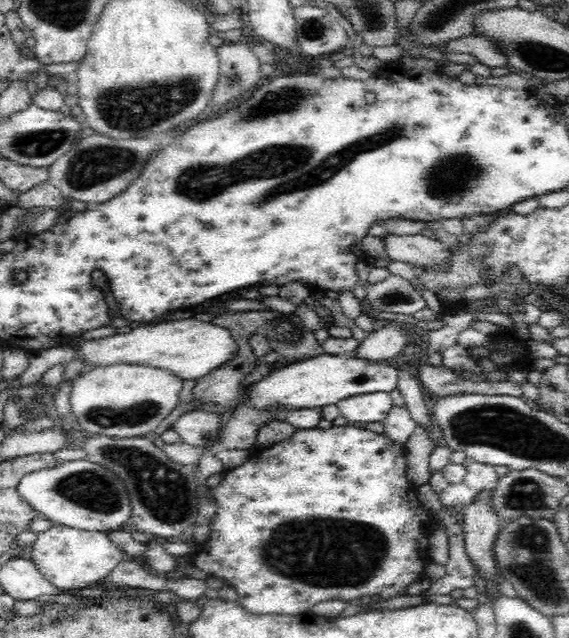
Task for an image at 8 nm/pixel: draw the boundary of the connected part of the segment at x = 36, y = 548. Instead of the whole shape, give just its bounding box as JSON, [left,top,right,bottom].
[30,523,134,590]

